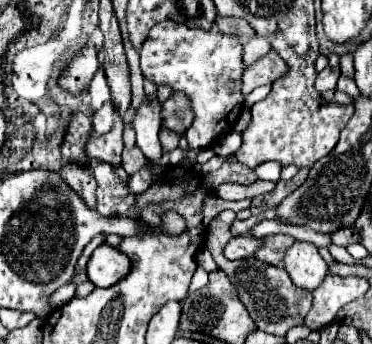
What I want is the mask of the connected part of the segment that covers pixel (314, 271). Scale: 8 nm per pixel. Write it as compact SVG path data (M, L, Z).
M294 242L282 260L284 270L292 282L304 290L316 290L328 272L328 264L320 256L318 248L308 242Z

